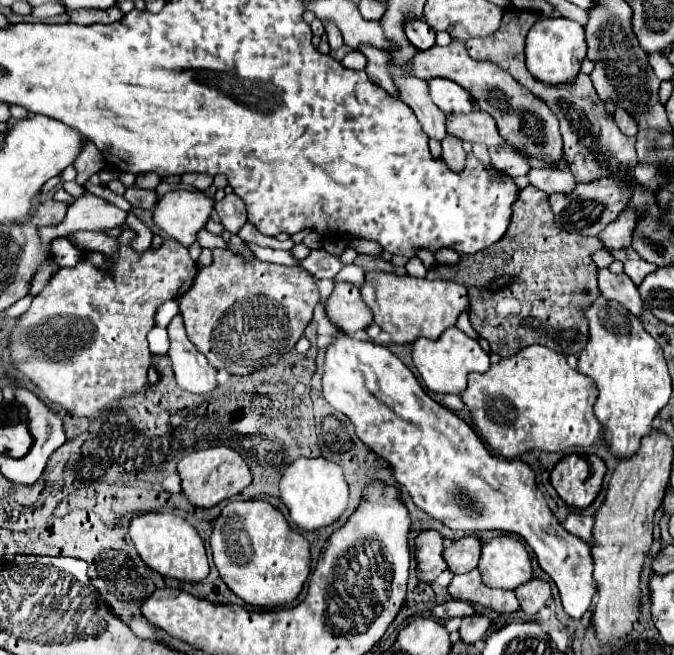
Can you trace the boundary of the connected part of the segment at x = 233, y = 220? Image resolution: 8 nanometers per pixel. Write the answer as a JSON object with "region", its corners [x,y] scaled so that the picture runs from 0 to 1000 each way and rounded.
{"region":[[[338,295],[329,307],[320,310],[320,325],[329,337],[329,344],[341,353],[341,356],[350,356],[362,340],[365,340],[365,319],[362,319],[362,310],[353,298],[347,295]]]}

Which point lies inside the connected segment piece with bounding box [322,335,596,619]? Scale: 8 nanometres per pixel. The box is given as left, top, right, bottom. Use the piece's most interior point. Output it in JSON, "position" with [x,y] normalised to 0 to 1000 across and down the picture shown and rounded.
{"position":[648,698]}

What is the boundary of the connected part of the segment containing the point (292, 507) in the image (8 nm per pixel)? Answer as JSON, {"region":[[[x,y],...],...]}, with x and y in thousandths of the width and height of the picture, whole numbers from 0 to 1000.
{"region":[[[448,698],[445,704],[436,704],[415,731],[415,753],[415,762],[427,774],[433,795],[454,811],[472,811],[478,805],[499,798],[516,774],[516,740],[510,734],[507,716],[478,698]]]}

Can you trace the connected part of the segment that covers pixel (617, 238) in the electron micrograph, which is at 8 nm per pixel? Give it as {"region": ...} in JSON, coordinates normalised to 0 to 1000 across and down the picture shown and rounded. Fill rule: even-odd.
{"region":[[[929,319],[914,331],[914,337],[902,340],[887,365],[893,368],[893,377],[899,383],[917,383],[917,380],[932,380],[938,374],[938,356],[944,350],[944,340],[950,334],[950,322],[944,319]]]}

